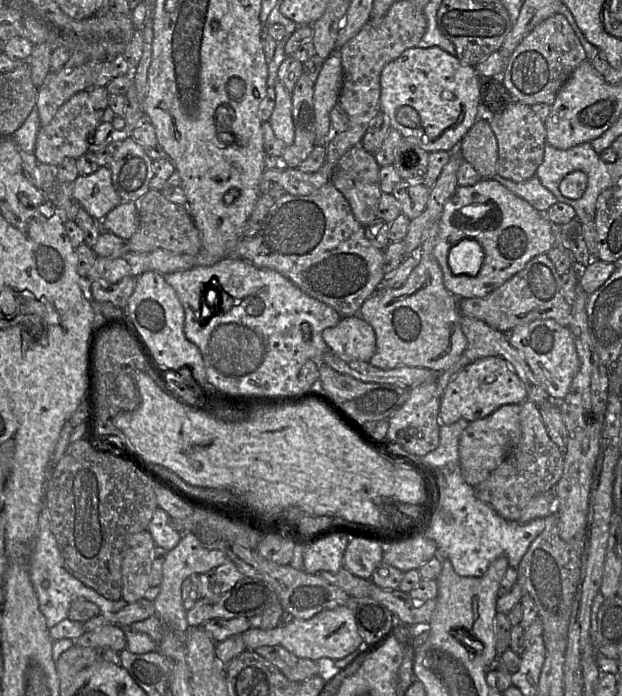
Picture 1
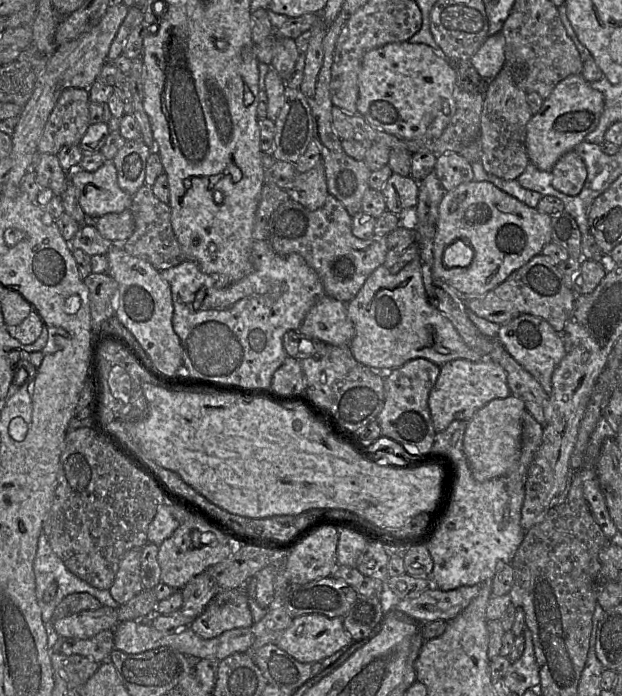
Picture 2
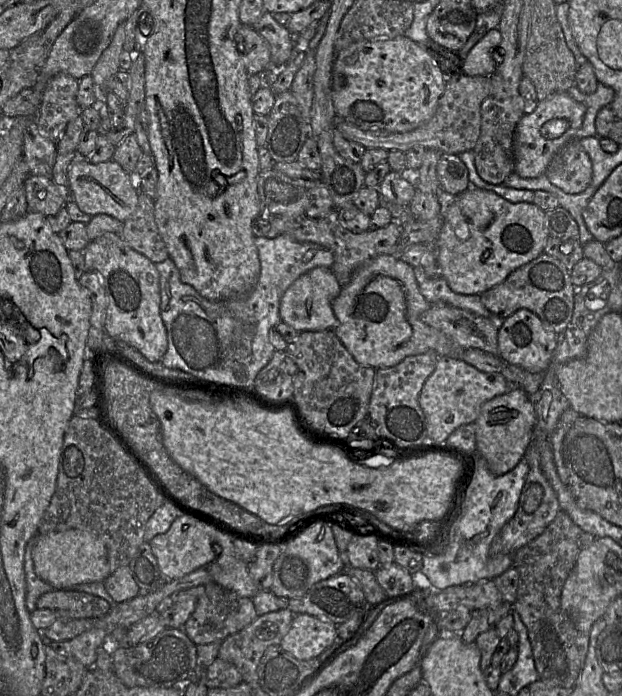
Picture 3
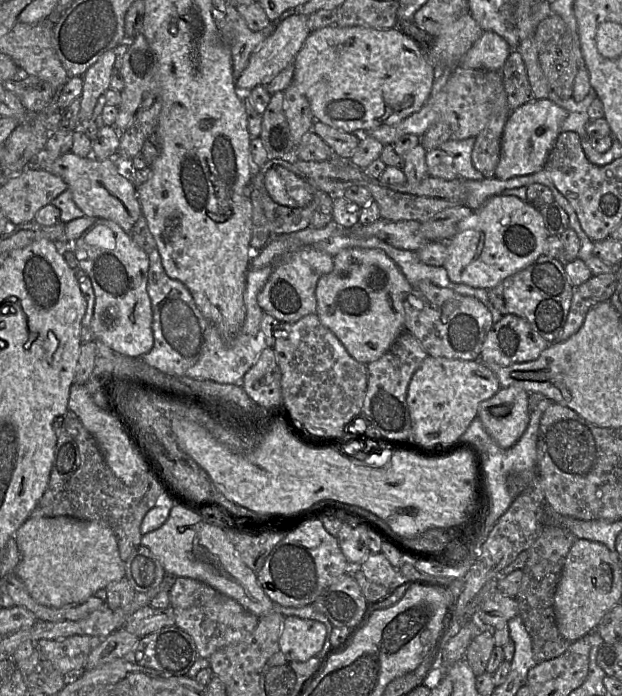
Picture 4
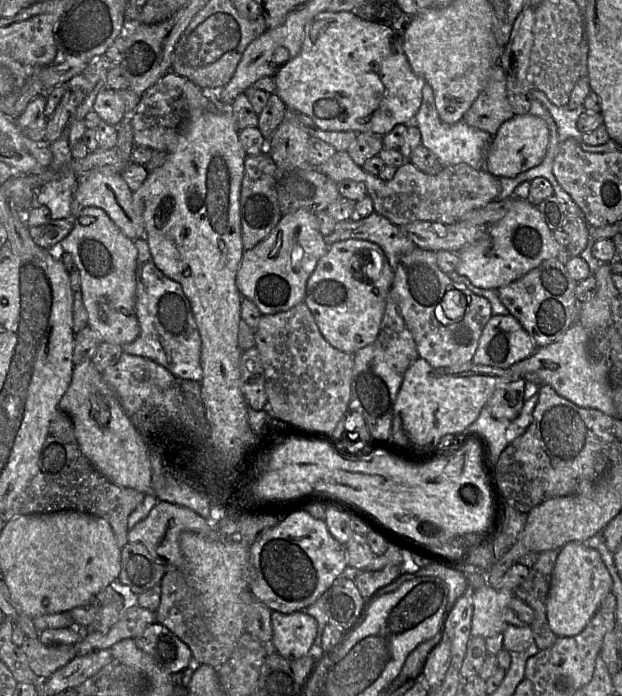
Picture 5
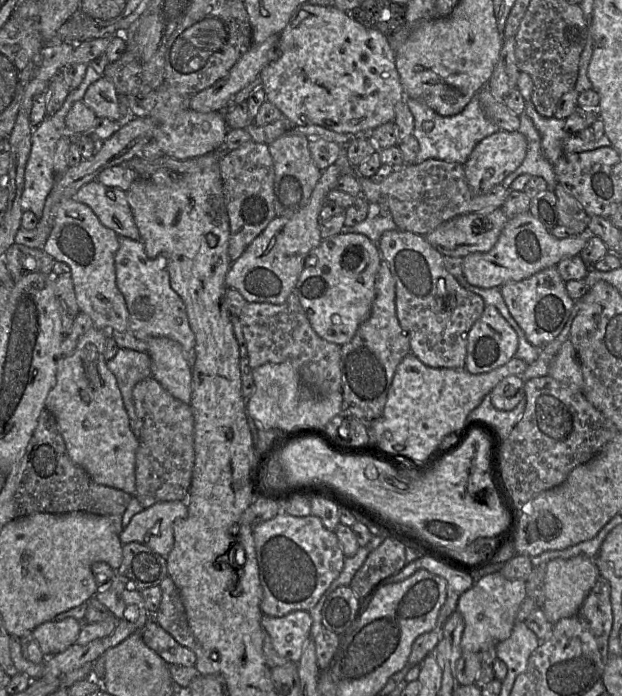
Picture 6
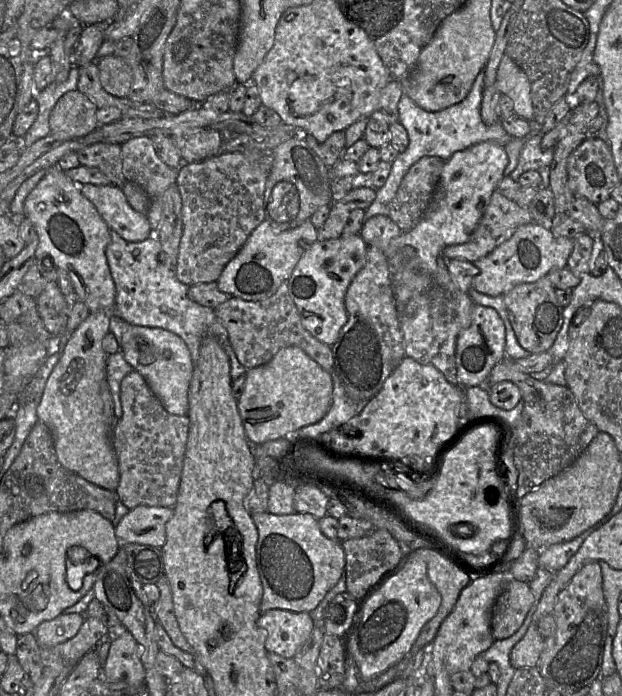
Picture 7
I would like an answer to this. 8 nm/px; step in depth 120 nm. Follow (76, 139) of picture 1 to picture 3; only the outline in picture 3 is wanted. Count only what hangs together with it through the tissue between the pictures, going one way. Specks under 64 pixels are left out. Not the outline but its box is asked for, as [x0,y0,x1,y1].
[33,73,80,142]

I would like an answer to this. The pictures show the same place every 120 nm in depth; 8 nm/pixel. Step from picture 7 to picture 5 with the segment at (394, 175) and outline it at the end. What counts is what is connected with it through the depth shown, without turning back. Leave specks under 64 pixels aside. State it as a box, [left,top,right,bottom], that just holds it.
[324,83,492,270]

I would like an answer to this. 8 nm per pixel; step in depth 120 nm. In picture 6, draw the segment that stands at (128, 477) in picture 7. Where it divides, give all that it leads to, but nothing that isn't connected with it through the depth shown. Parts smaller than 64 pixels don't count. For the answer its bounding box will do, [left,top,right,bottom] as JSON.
[133,377,194,509]

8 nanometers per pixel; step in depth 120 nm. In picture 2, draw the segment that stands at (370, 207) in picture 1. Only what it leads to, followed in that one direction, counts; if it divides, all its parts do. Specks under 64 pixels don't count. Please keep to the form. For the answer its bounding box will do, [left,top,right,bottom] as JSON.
[308,9,372,216]

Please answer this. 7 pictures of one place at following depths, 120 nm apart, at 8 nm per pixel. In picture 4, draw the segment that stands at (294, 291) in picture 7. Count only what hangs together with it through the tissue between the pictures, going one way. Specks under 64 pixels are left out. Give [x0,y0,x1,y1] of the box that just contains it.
[316,248,412,365]

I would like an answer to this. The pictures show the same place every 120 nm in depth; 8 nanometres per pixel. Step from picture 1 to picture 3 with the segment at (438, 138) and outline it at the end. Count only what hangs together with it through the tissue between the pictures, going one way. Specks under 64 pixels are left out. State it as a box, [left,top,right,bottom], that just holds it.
[332,35,447,132]

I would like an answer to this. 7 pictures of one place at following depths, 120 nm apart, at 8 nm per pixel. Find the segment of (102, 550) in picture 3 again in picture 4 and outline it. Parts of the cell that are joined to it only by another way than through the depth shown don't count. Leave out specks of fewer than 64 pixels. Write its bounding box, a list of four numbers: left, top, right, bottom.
[15,516,125,608]

